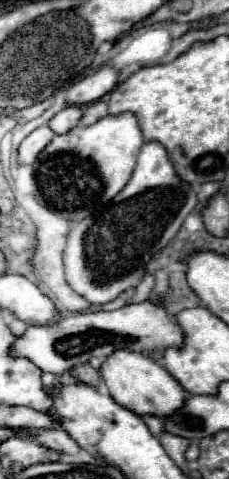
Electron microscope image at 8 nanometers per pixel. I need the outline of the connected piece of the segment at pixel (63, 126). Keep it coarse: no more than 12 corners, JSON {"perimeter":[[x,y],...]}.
{"perimeter":[[67,106],[49,120],[55,134],[69,132],[83,116],[81,106]]}

